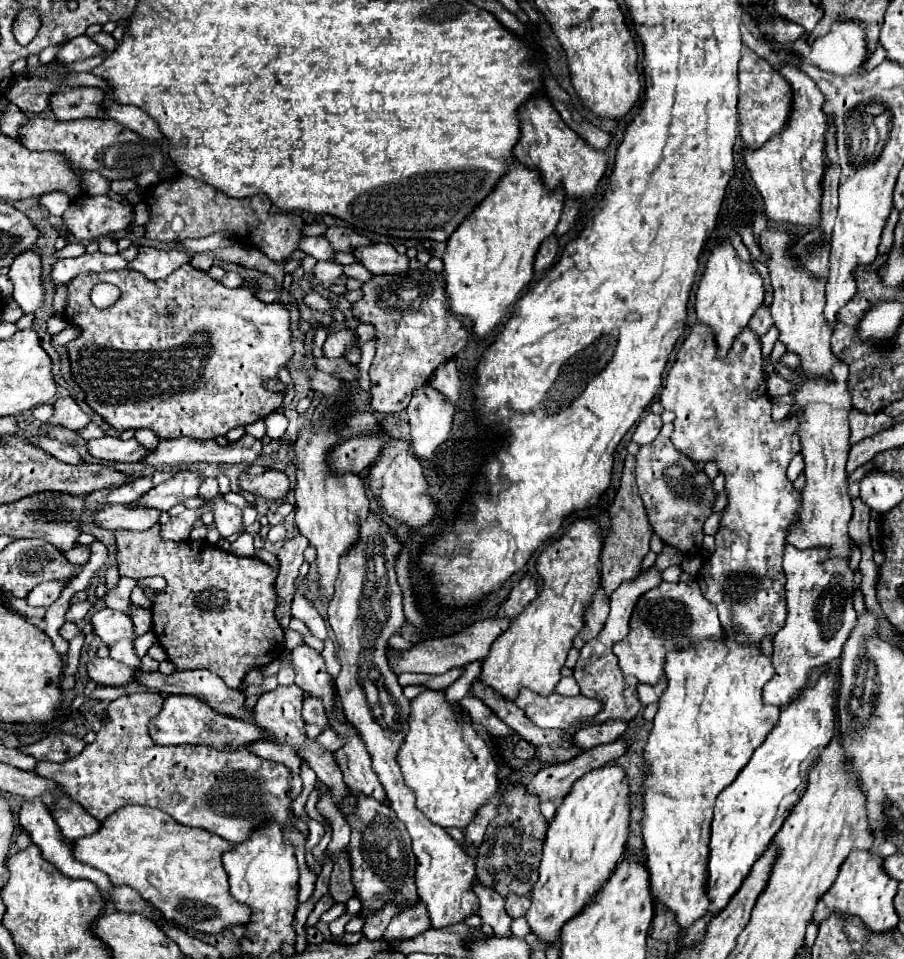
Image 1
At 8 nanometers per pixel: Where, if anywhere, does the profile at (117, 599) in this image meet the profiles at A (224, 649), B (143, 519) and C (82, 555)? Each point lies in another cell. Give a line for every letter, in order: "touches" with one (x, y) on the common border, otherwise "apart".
A: touches (128, 577)
B: apart
C: apart

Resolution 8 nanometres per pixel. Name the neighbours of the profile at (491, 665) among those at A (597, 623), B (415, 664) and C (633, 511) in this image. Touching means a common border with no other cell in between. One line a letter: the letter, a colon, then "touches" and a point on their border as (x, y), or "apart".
A: touches (584, 616)
B: touches (495, 639)
C: touches (601, 549)

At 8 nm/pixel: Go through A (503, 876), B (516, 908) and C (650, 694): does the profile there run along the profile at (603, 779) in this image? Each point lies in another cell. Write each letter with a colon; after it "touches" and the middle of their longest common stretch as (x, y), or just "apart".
A: touches (539, 861)
B: touches (529, 906)
C: apart

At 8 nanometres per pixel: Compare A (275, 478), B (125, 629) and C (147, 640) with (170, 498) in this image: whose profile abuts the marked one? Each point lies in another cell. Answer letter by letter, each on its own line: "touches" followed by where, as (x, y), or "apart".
A: apart
B: apart
C: apart

